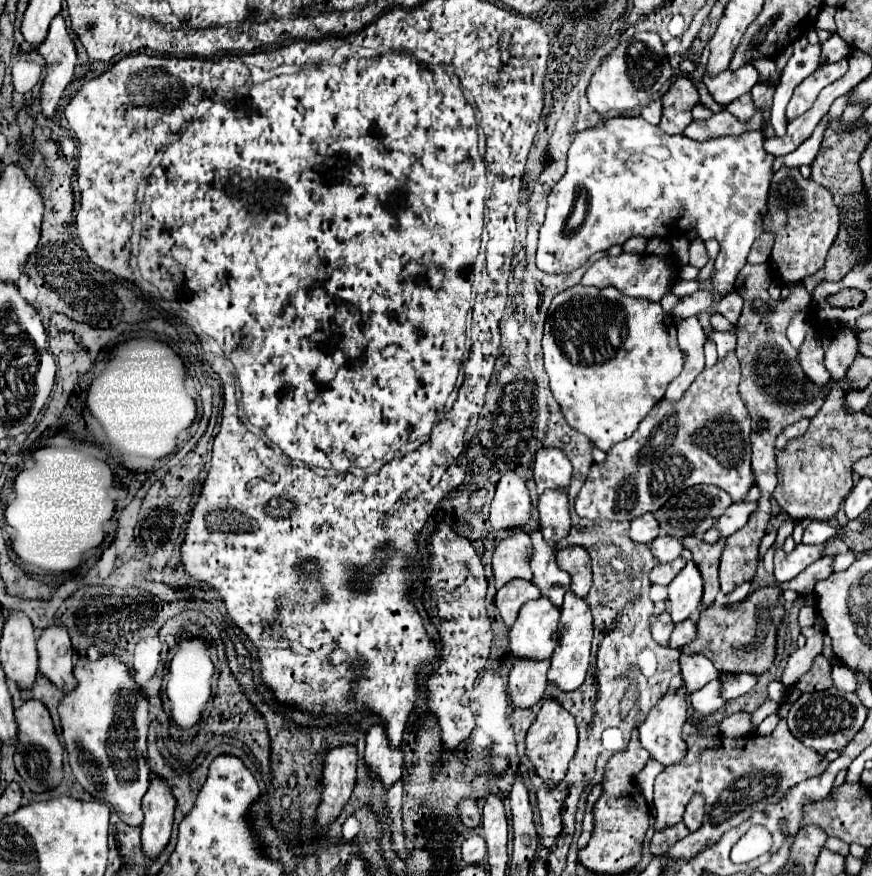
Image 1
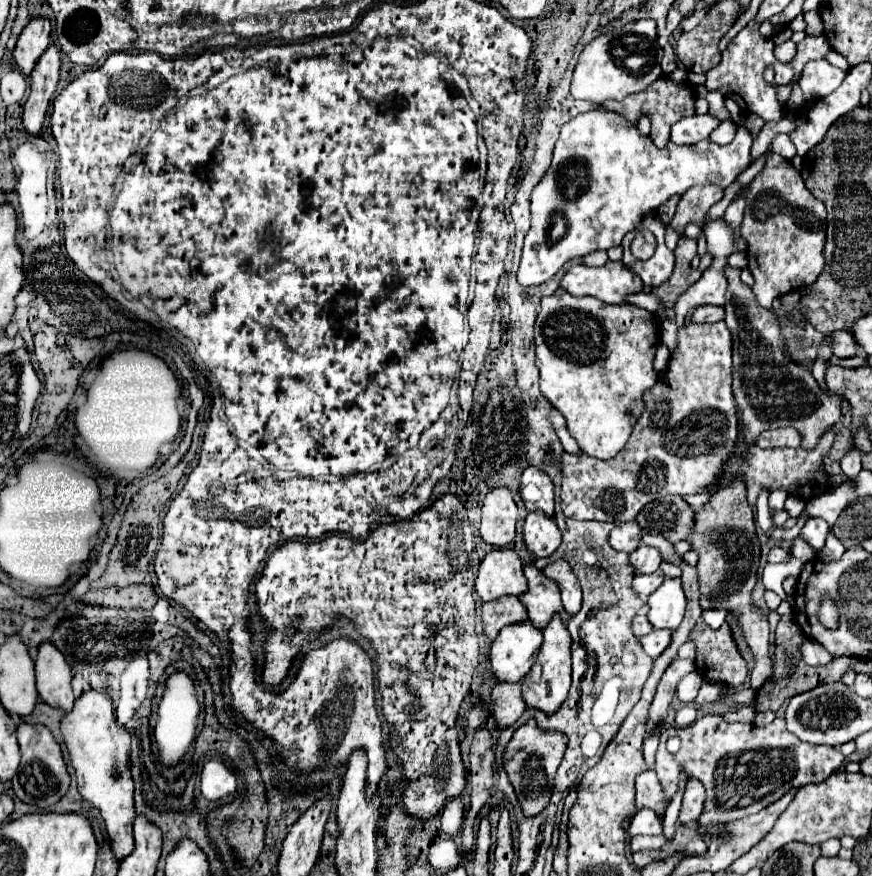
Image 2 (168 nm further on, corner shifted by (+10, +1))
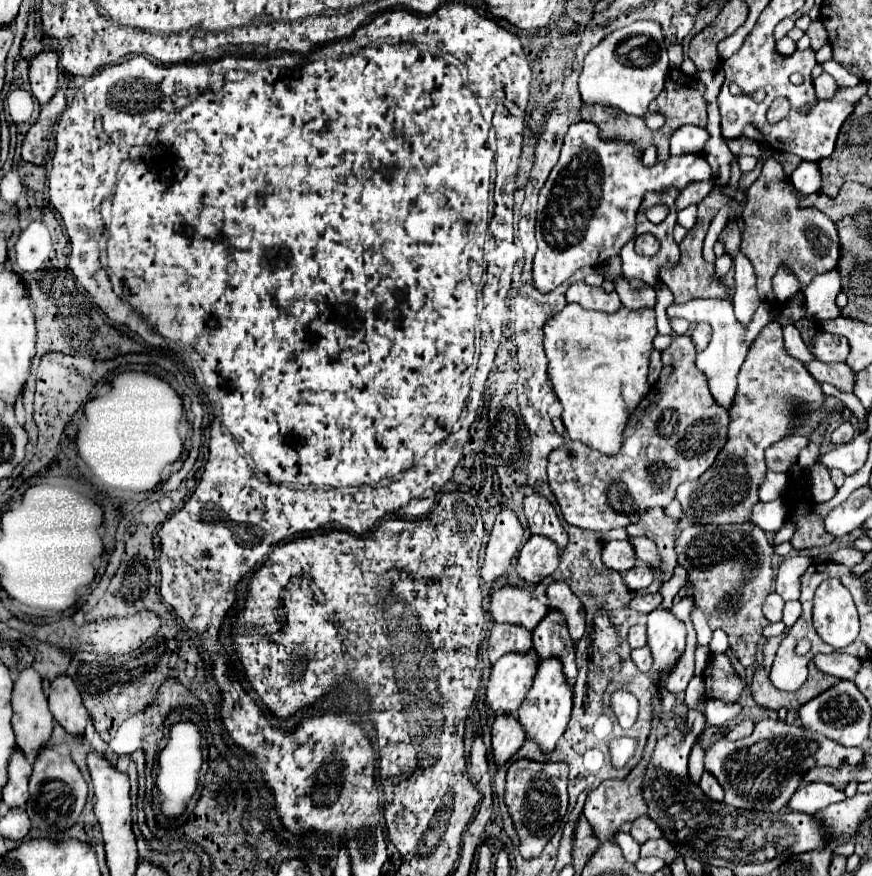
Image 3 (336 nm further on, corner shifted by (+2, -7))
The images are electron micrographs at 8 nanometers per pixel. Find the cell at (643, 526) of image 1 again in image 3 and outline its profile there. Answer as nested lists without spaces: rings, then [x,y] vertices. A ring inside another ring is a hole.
[[[610,541],[602,549],[602,563],[618,573],[624,573],[636,565],[636,555],[632,555],[632,545],[628,541]]]

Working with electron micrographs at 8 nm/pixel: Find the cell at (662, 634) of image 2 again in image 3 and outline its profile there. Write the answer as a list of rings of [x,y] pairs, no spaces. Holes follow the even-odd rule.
[[[646,647],[632,649],[632,661],[636,663],[636,667],[638,667],[642,673],[648,673],[648,667],[652,665],[652,655],[648,655],[648,649],[646,649]]]

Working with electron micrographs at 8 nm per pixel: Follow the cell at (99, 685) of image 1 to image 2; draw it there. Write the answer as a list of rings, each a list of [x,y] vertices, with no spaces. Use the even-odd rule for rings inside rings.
[[[88,689],[76,701],[72,711],[64,713],[60,731],[68,747],[70,763],[76,773],[80,795],[100,809],[112,849],[118,859],[132,853],[132,823],[134,811],[134,781],[130,773],[130,731],[118,723],[112,699],[102,689]]]

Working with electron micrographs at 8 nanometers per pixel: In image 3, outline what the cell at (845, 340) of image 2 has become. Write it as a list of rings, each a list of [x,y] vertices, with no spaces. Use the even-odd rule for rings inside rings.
[[[816,333],[812,337],[812,341],[810,341],[808,351],[812,353],[814,359],[832,363],[832,361],[846,361],[850,347],[848,347],[848,341],[844,337],[840,337],[840,335]]]

